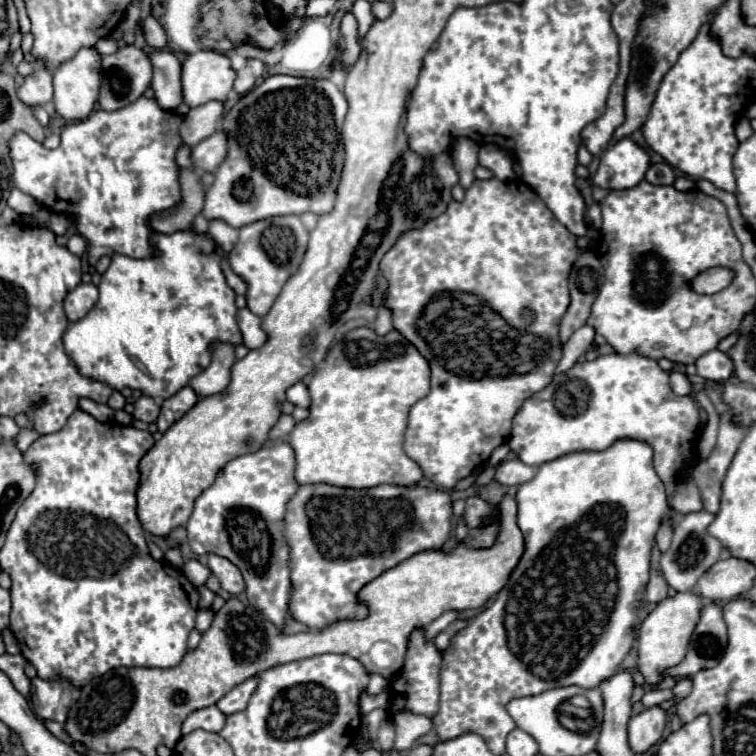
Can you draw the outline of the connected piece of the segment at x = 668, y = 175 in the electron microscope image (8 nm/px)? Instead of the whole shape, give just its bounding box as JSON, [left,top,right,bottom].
[645,162,675,186]

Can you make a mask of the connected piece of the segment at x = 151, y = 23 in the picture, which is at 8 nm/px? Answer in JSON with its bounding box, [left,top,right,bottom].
[143,16,167,50]

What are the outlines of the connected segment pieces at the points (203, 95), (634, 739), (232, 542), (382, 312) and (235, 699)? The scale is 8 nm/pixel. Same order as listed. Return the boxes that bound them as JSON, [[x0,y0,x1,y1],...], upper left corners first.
[[183,50,235,108],[629,708,667,754],[187,440,299,630],[375,306,391,334],[217,676,259,714]]

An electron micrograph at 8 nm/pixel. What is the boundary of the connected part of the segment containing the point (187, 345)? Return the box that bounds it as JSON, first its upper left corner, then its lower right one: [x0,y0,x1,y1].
[63,228,243,400]

